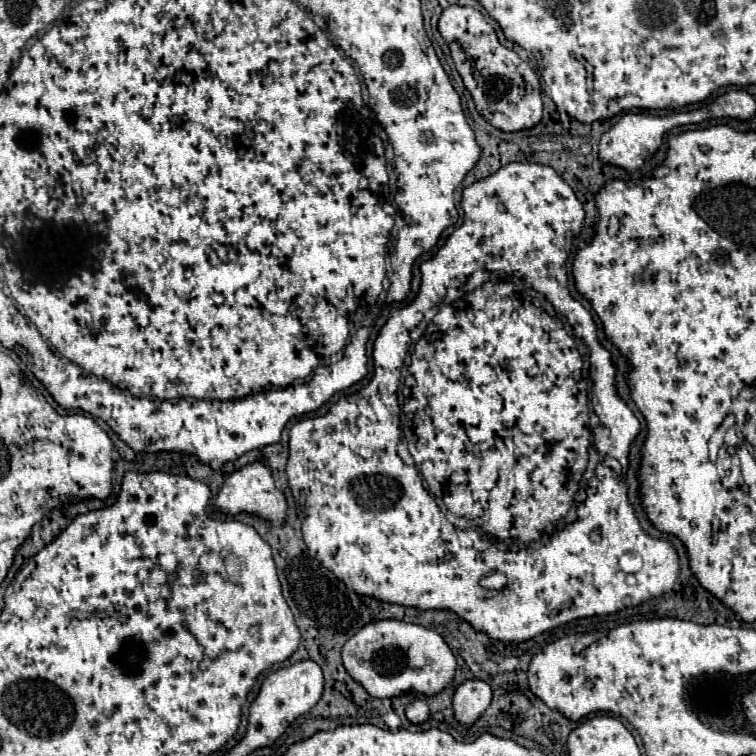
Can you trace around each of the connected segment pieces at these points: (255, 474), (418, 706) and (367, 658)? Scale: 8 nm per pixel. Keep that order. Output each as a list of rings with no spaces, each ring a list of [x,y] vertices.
[[[253,463],[247,465],[239,471],[235,471],[233,475],[227,477],[223,489],[219,491],[215,505],[225,511],[225,513],[239,513],[239,511],[247,511],[247,513],[257,513],[263,519],[269,519],[275,525],[281,525],[287,519],[287,499],[285,495],[275,487],[273,475],[269,471],[269,467],[265,467],[263,463]]]
[[[421,699],[409,703],[407,709],[405,709],[405,713],[407,713],[407,719],[409,719],[411,723],[415,723],[415,725],[417,725],[417,723],[425,723],[425,721],[429,719],[429,707],[427,707],[427,703],[421,701]]]
[[[383,619],[365,625],[343,645],[343,665],[371,697],[399,697],[409,691],[431,697],[453,681],[457,659],[443,637],[433,629],[395,619]]]

